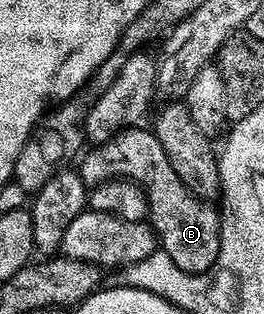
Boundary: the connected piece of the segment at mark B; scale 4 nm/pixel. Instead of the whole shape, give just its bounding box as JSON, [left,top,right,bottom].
[80,129,222,274]

